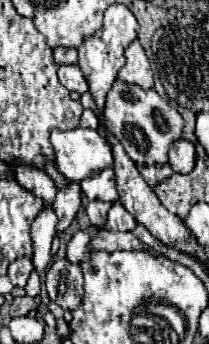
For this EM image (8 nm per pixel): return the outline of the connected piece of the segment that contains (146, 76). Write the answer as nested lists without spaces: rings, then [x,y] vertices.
[[[134,40],[126,48],[126,64],[118,72],[118,80],[126,82],[126,84],[136,84],[140,88],[152,88],[154,76],[150,70],[150,62],[138,40]]]

